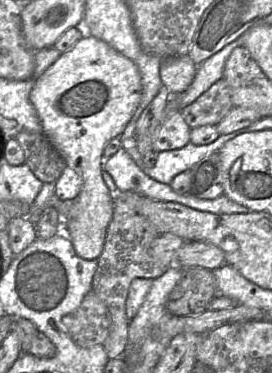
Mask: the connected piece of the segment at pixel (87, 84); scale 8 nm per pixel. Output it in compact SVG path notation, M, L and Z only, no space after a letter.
M93 36L82 37L37 79L30 102L41 121L44 135L67 166L82 178L82 189L72 200L67 216L70 241L77 255L86 260L100 256L113 215L113 194L103 180L103 153L108 141L119 137L142 97L137 65Z

